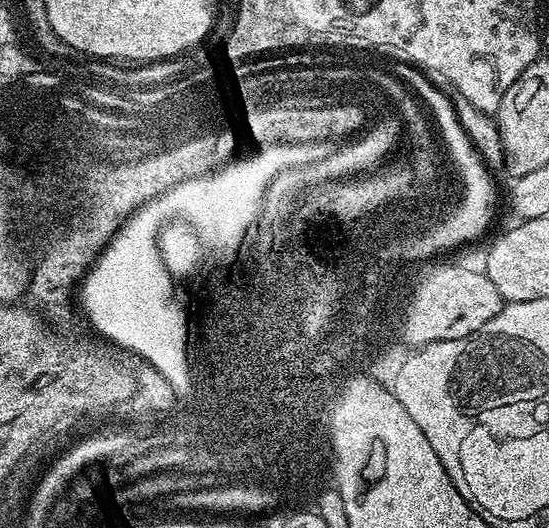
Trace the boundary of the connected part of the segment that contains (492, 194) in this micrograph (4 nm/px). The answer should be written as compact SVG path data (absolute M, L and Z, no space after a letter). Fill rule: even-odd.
M398 61L396 66L396 76L405 83L410 91L413 89L425 101L425 106L429 109L426 110L428 117L435 119L442 129L442 133L445 133L451 160L454 161L454 165L457 165L458 174L461 174L463 201L458 203L453 214L449 214L449 218L445 218L443 222L443 227L453 229L453 235L450 236L449 242L453 246L461 246L464 242L473 242L488 232L489 225L492 224L493 217L497 214L497 186L493 183L493 178L489 175L489 170L485 167L485 162L481 159L481 154L477 151L472 136L465 131L465 126L461 123L461 118L457 115L452 100L436 86L438 83L426 71L408 62Z

